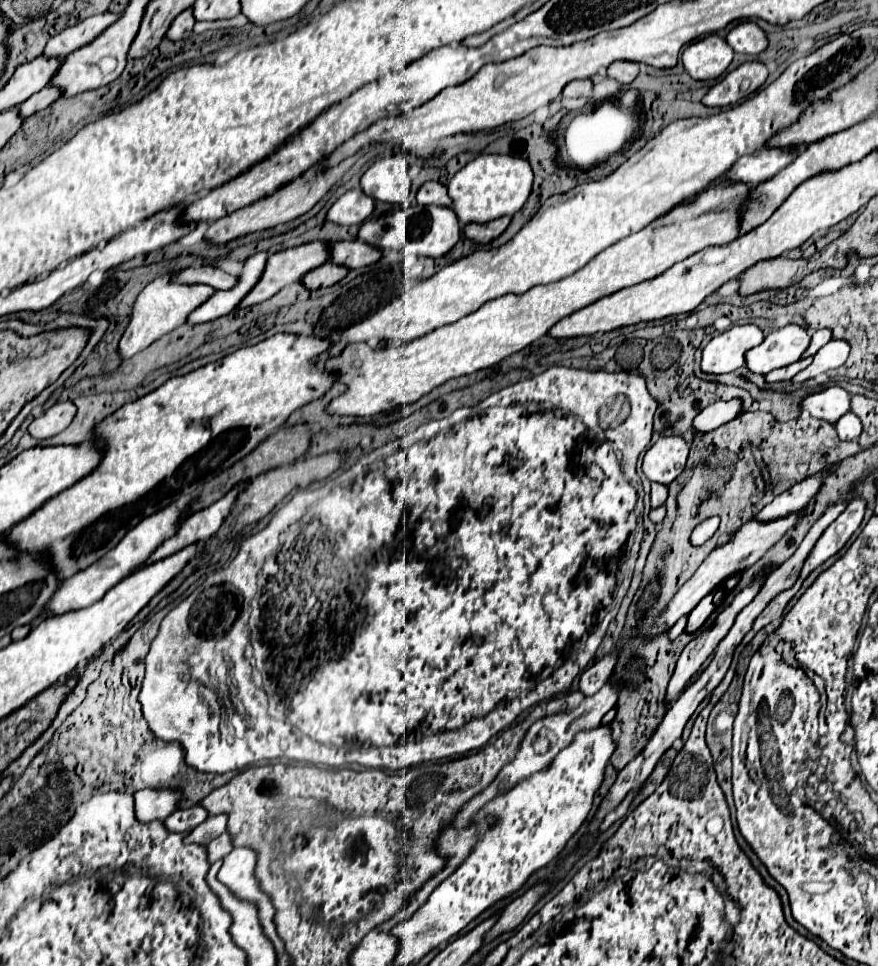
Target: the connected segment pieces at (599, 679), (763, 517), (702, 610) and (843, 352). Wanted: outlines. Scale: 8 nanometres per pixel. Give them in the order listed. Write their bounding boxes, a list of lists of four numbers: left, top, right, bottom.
[[579,650,619,696],[753,476,823,522],[685,594,715,634],[791,340,849,384]]

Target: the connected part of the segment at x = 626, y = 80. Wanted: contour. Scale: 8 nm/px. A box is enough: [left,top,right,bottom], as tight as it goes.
[607,62,639,84]

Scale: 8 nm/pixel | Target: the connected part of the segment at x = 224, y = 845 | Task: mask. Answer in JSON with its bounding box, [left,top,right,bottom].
[207,832,233,864]

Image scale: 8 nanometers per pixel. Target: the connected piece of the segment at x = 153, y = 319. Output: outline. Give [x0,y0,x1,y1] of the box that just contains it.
[119,270,215,358]

